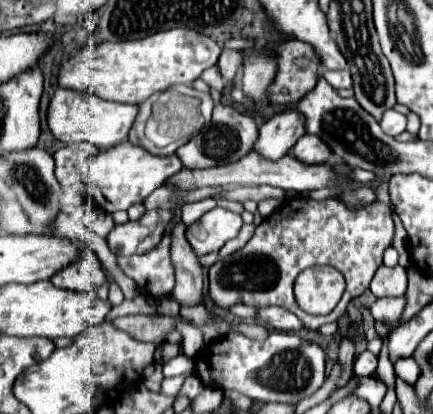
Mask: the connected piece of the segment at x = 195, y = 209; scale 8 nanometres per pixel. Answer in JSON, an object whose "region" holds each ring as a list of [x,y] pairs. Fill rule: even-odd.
{"region":[[[203,199],[203,201],[197,201],[197,203],[189,203],[189,205],[183,205],[181,207],[181,219],[183,223],[189,227],[191,223],[195,223],[201,215],[205,215],[211,207],[215,207],[217,203],[213,199]]]}

